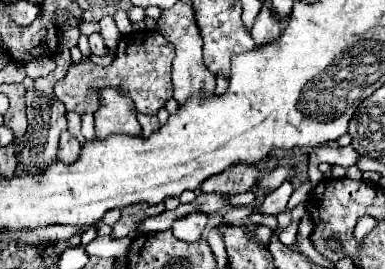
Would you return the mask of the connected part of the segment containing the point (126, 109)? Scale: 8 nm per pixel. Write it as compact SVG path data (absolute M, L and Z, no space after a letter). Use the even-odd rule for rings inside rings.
M100 89L100 107L94 113L96 137L104 139L114 133L140 135L142 127L136 119L134 101L120 89Z

